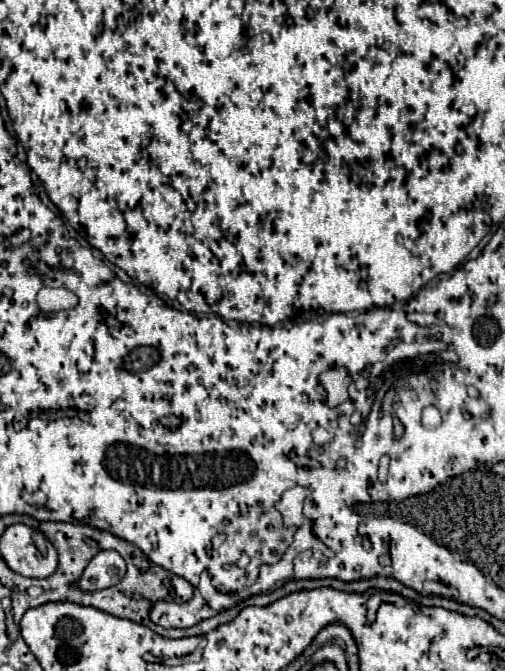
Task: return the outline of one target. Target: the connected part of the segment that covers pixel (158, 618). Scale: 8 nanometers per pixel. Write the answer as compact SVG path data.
M195 591L193 599L181 605L173 601L157 601L157 605L149 611L149 619L161 627L191 627L207 617L213 617L215 613L217 611L205 605L199 591Z

